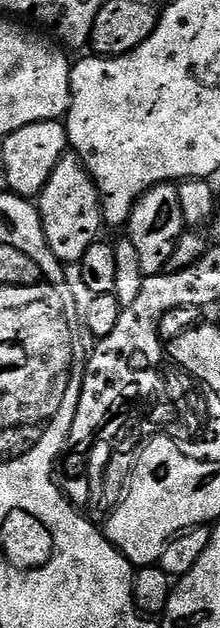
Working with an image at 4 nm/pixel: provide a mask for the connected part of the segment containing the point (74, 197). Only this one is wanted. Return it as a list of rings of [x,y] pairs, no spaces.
[[[73,151],[63,154],[63,158],[53,167],[49,183],[39,192],[37,198],[39,218],[45,231],[47,246],[61,263],[77,263],[89,251],[95,241],[100,240],[103,220],[103,202],[89,171],[79,162],[79,156]]]

